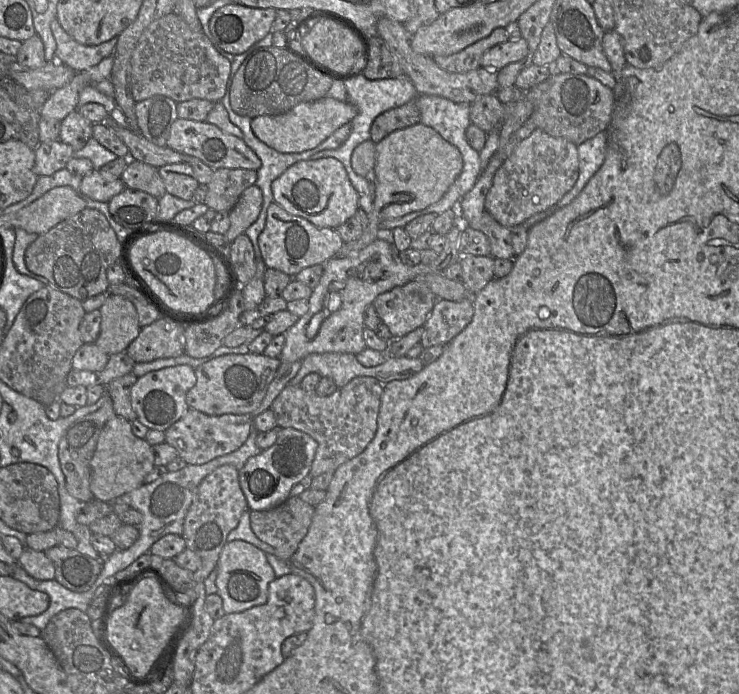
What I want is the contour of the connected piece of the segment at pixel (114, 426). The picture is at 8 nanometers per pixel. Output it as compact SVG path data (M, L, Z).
M116 415L103 427L97 441L95 452L90 461L90 491L94 499L102 502L113 502L120 496L138 488L143 484L144 477L154 468L151 445L145 439L136 437L131 430L130 422Z

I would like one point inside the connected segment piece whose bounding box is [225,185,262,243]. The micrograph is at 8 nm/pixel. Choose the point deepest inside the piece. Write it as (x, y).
(245, 212)

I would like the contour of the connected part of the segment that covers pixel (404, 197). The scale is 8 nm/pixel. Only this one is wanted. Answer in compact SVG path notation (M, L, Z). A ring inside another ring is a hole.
M417 123L395 130L376 143L373 208L360 238L344 242L335 255L339 258L356 256L359 251L378 239L380 223L421 210L439 201L463 169L459 149L446 141L436 130Z

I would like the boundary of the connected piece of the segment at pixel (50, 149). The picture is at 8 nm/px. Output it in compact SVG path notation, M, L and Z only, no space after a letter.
M60 140L42 142L34 153L33 171L38 177L49 176L65 168L67 162L74 157L73 148Z

